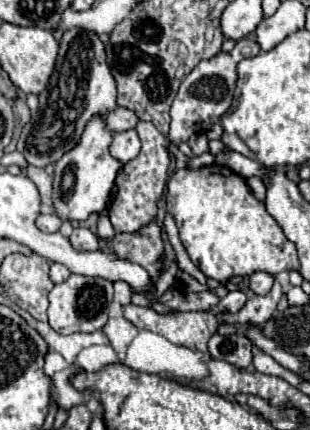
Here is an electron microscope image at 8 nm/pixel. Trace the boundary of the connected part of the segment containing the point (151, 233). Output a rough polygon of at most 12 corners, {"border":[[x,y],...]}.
{"border":[[156,222],[138,234],[118,234],[102,240],[102,250],[112,250],[144,266],[158,280],[162,238]]}

